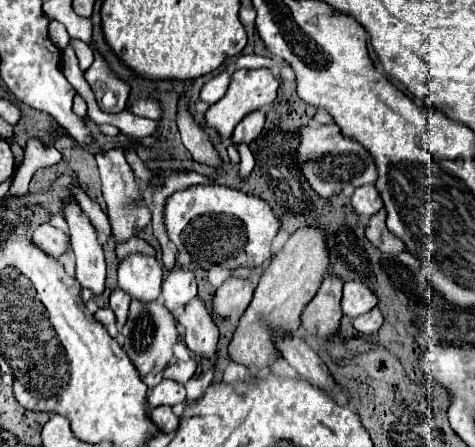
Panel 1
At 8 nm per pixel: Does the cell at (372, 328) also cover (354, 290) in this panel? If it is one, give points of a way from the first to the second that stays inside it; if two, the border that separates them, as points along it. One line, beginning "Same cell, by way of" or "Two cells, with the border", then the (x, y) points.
Two cells, with the border (352, 320), (362, 314), (366, 314), (366, 312), (370, 312), (374, 306), (378, 305)

